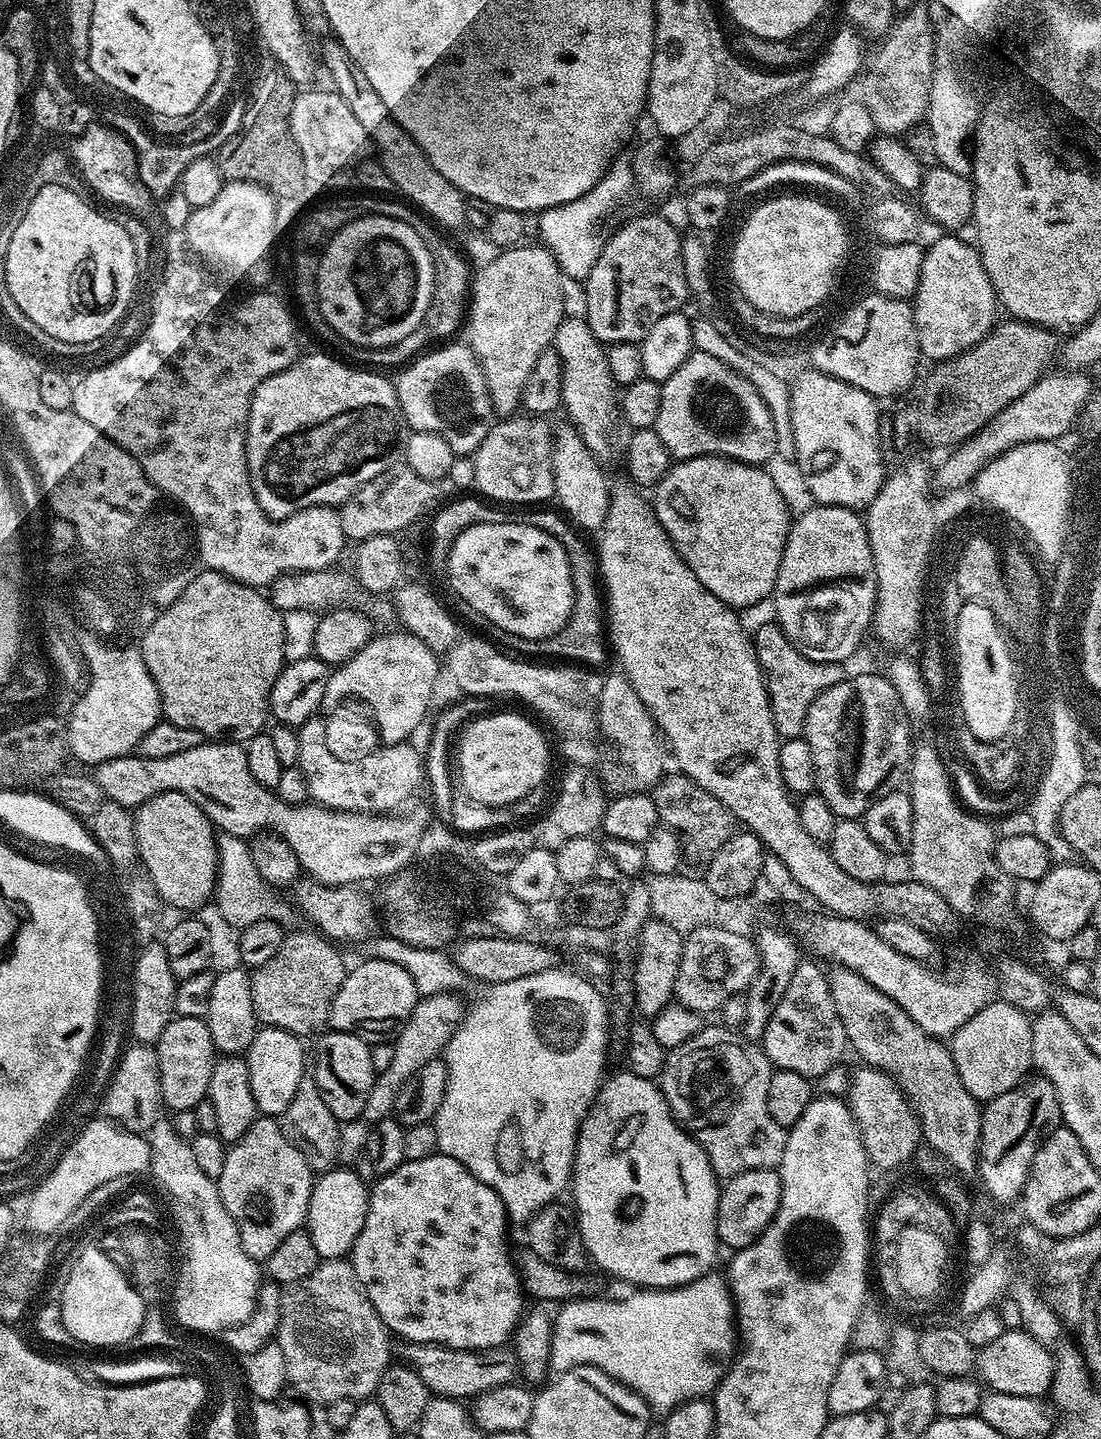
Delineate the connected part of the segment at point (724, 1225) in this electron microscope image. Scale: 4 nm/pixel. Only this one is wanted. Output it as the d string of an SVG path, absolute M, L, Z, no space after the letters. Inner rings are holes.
M763 1168L733 1176L720 1190L720 1201L716 1211L716 1239L723 1247L725 1244L726 1247L732 1248L731 1250L750 1246L768 1229L768 1223L779 1209L779 1171Z

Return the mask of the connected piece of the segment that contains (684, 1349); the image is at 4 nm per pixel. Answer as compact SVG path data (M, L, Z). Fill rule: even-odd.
M713 1270L698 1278L692 1284L684 1284L681 1288L657 1288L655 1290L636 1290L633 1296L628 1296L625 1300L600 1300L595 1302L564 1302L560 1308L554 1312L554 1323L552 1325L552 1341L550 1342L550 1368L553 1373L563 1374L581 1368L583 1364L594 1366L598 1370L605 1372L613 1381L625 1384L628 1388L633 1388L639 1399L648 1403L649 1408L656 1414L667 1414L674 1411L679 1404L686 1400L699 1400L708 1398L715 1393L716 1387L724 1378L724 1373L728 1371L734 1360L734 1349L738 1344L738 1329L734 1323L734 1305L732 1293L728 1287L727 1279Z

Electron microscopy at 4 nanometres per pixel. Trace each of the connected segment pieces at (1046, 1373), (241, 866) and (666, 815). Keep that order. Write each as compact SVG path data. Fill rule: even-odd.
M1027 1330L1007 1331L994 1342L990 1342L978 1352L978 1372L984 1375L983 1383L993 1392L1034 1396L1044 1398L1049 1395L1052 1375L1056 1369L1053 1353L1040 1340L1035 1340Z
M221 835L216 842L220 855L220 871L216 877L214 905L220 911L220 916L233 930L250 926L250 922L273 920L285 926L295 922L298 912L291 903L286 904L275 896L273 889L265 884L262 874L258 874L258 866L254 866L254 858L250 844L245 837Z
M683 774L665 775L664 779L656 785L651 793L654 806L657 807L659 823L678 838L680 854L686 868L696 878L703 877L704 869L710 866L714 854L726 846L726 842L733 836L734 817L714 794L702 790L698 782L694 782L689 776ZM696 875L696 876L695 876Z

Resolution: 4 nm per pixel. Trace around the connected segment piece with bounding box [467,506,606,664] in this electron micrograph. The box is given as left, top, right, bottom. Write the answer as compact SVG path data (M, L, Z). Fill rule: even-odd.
M536 506L522 516L523 523L534 526L546 534L550 534L561 544L568 555L568 565L572 575L572 613L570 618L552 636L544 640L527 640L511 636L506 630L491 624L486 618L482 618L480 612L469 611L468 620L477 624L479 631L493 644L499 646L509 654L515 654L520 658L544 658L540 656L553 656L556 662L572 662L577 660L580 664L600 664L604 660L604 644L606 648L606 604L602 599L602 580L598 575L598 556L595 551L588 549L588 544L583 540L581 533L559 511L547 512L547 507Z

